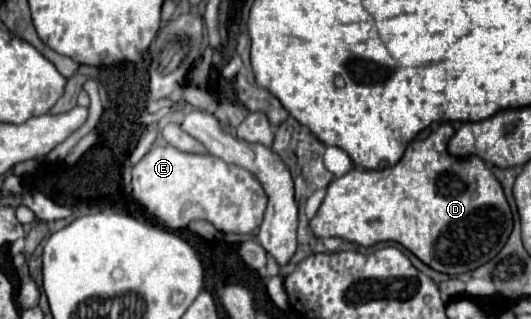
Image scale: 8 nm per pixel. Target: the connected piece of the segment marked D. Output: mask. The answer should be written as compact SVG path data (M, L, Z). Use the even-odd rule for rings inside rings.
M441 123L439 129L433 131L427 139L411 141L397 165L381 171L351 169L343 177L333 179L317 215L309 223L311 231L321 239L341 237L363 247L371 247L381 241L395 241L409 249L431 269L447 275L475 271L477 267L489 263L509 239L513 229L513 215L503 187L479 157L457 159L447 153L447 141L453 133L455 129L449 123Z

